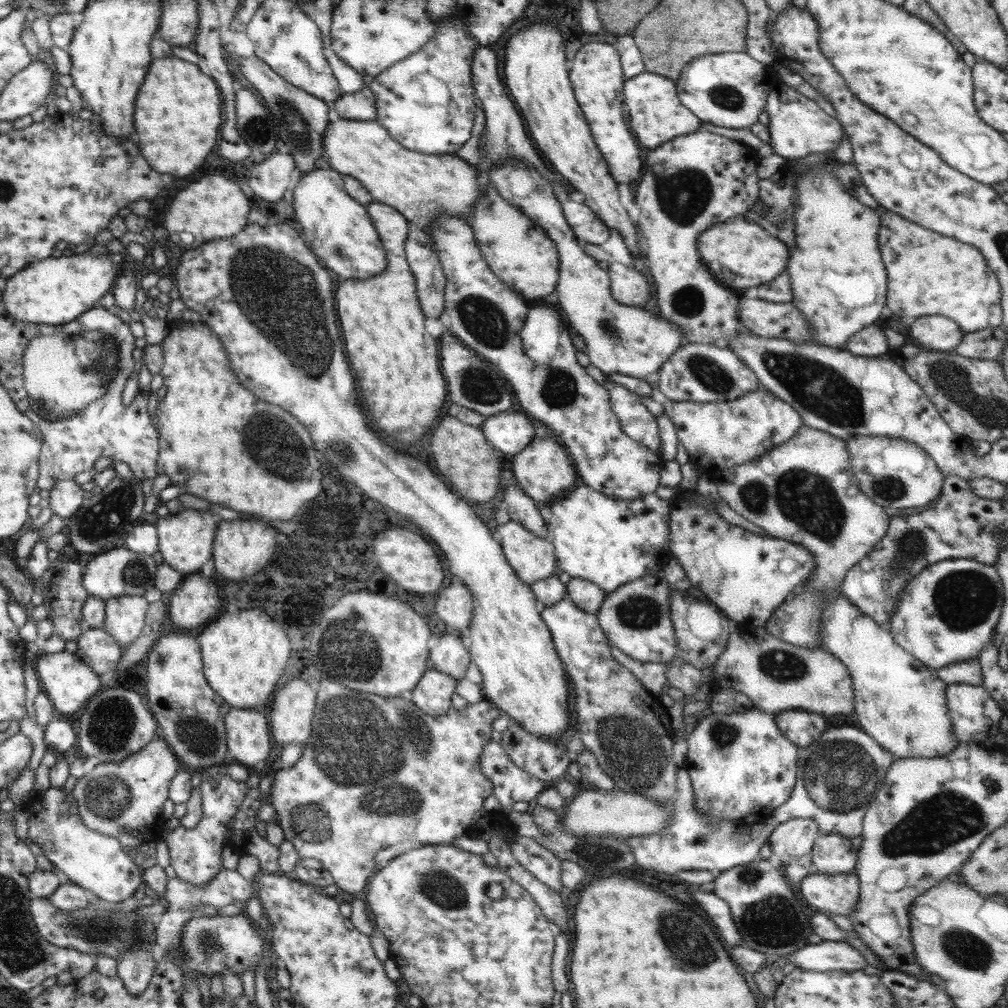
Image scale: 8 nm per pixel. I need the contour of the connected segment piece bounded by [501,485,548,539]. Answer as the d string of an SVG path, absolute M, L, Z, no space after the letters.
M519 485L508 486L501 496L504 496L502 500L508 505L511 522L518 522L538 538L546 538L548 523L544 523L544 518L533 498L530 498Z

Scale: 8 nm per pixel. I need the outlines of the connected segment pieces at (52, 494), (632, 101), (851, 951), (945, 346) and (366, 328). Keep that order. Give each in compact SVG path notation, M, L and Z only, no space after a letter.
M73 480L56 481L49 490L49 507L55 515L67 521L82 506L85 499L82 496L83 491L80 485Z
M642 72L633 78L626 79L624 83L624 110L628 108L630 128L640 144L646 148L656 148L662 142L668 142L674 136L690 134L698 130L700 120L690 110L686 110L678 96L676 96L675 81L662 78L658 74Z
M822 941L819 944L808 943L806 946L795 950L787 959L787 967L798 967L802 970L827 970L856 971L863 970L868 964L864 956L846 941Z
M934 316L934 318L918 318L910 326L910 336L918 340L924 348L930 350L951 351L960 344L963 330L952 322L950 318L944 316Z
M372 201L366 206L386 253L386 268L370 278L336 280L336 310L344 334L346 354L356 372L364 408L394 446L414 446L440 416L446 402L446 380L439 361L439 345L424 330L415 276L405 255L409 220L393 206Z

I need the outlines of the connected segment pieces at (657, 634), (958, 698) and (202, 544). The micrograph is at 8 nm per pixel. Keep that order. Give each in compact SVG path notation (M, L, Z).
M662 574L642 576L605 595L595 617L609 642L630 658L646 664L668 664L678 652L671 623L672 592Z
M952 683L945 686L945 697L949 710L949 717L953 724L953 733L960 743L983 741L994 738L1000 729L1000 720L1005 712L989 695L983 686Z
M195 509L172 511L169 516L152 518L159 542L159 553L164 563L182 574L201 572L202 566L212 559L214 534L217 524L209 511L202 512Z

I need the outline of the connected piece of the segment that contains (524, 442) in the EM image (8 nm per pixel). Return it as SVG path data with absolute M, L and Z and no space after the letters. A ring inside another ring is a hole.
M515 410L485 417L480 429L499 454L518 454L539 435L535 421L523 411Z

